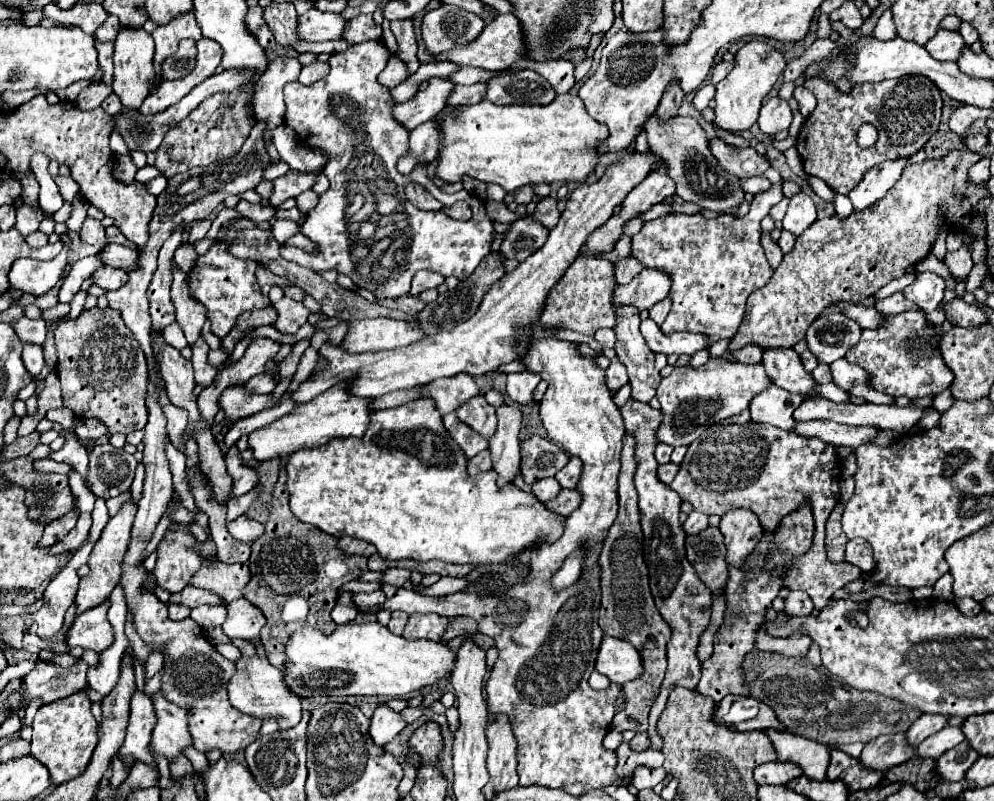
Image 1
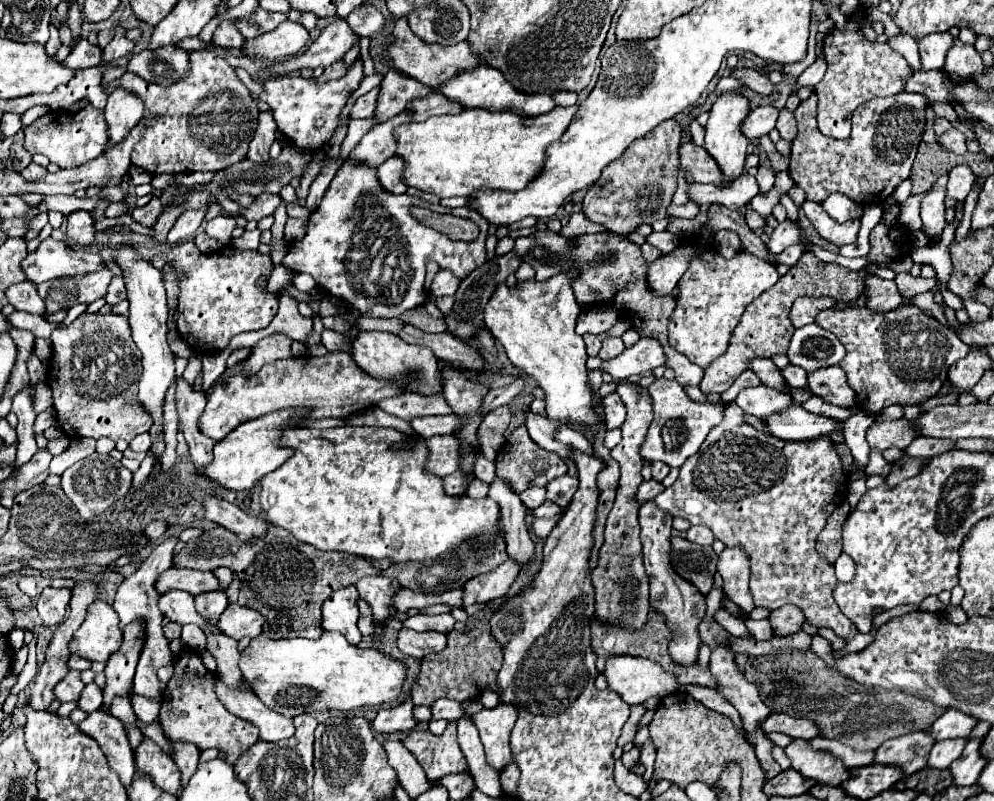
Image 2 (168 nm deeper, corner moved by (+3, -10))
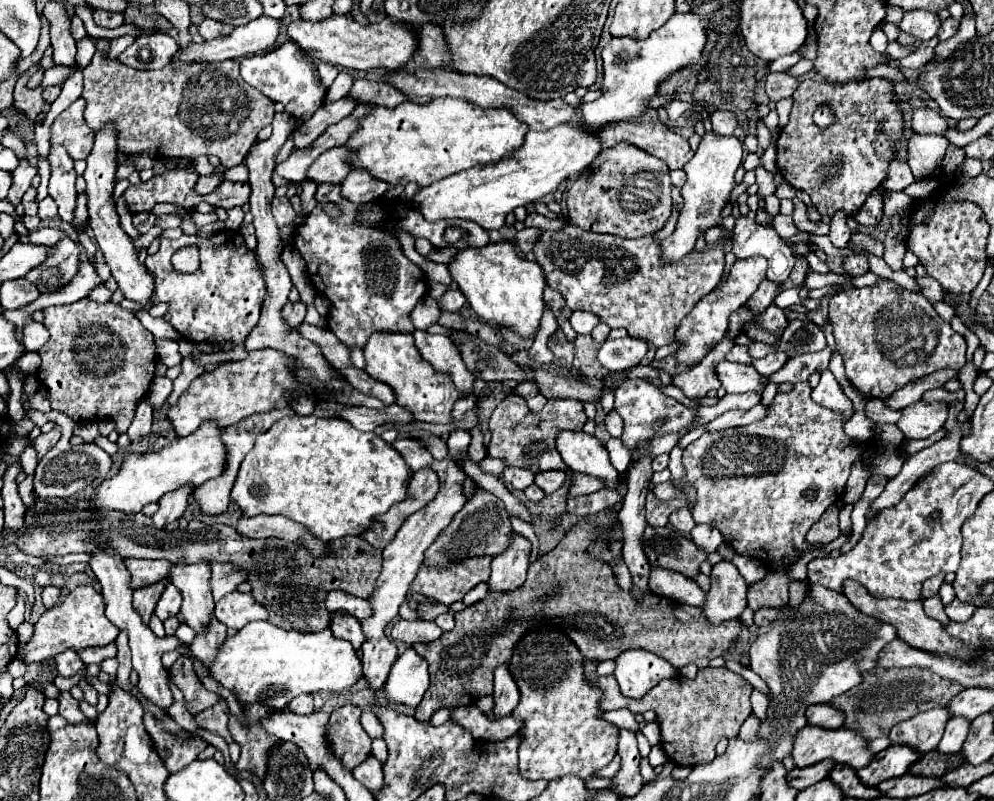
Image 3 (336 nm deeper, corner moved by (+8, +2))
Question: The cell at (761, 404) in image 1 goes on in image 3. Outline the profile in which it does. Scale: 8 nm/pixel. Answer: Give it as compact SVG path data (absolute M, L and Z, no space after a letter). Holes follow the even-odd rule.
M721 361L717 367L717 375L727 393L747 393L747 391L763 391L767 387L767 377L759 375L751 365Z

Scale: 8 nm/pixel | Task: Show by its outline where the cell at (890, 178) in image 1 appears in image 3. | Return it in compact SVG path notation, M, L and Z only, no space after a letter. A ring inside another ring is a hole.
M837 211L831 219L829 219L829 239L835 247L845 249L849 245L849 237L851 237L851 229L847 225L847 213L845 211Z

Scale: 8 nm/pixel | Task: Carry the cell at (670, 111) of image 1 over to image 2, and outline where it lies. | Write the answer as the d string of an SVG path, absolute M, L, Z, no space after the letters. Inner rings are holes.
M674 119L660 123L650 135L630 145L622 159L616 159L602 171L600 179L586 191L582 201L582 213L588 221L606 227L606 231L628 237L640 225L652 225L658 219L668 217L666 209L674 195L674 171L678 169L678 145L680 127Z

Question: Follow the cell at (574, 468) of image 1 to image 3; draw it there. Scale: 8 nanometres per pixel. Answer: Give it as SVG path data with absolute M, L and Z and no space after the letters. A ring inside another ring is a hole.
M543 471L535 475L535 483L545 491L545 493L553 493L557 491L563 483L565 483L567 475L565 471Z

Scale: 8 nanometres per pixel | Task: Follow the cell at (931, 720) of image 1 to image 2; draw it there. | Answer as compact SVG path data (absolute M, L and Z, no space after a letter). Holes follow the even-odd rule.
M948 709L932 727L930 727L930 735L940 739L952 739L952 737L968 737L972 733L972 729L976 727L978 719L962 713L962 711L954 711Z

